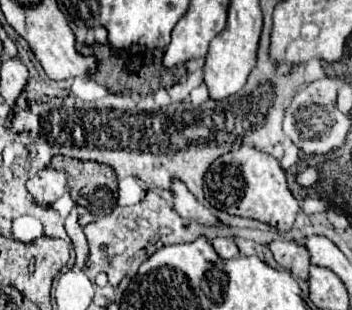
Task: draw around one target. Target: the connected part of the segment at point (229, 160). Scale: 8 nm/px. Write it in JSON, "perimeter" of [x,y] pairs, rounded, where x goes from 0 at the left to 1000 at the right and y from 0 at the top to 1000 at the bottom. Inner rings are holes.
{"perimeter":[[[685,471],[668,490],[622,503],[577,574],[577,619],[605,671],[770,723],[798,748],[832,735],[838,697],[849,684],[849,652],[821,619],[810,555],[798,548],[793,523],[713,471]]]}

